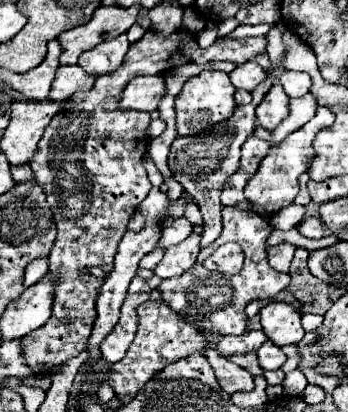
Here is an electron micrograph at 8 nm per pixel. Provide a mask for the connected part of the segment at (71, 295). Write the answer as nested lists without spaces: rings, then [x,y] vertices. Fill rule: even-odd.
[[[146,32],[142,40],[130,46],[126,60],[114,74],[98,76],[94,86],[88,92],[76,92],[70,100],[62,102],[62,110],[50,120],[50,124],[44,130],[42,140],[38,142],[38,152],[34,160],[30,160],[30,168],[36,176],[36,182],[44,188],[44,194],[48,198],[50,210],[54,214],[54,220],[58,220],[58,234],[54,240],[54,246],[48,256],[48,270],[56,276],[54,278],[54,304],[52,304],[52,316],[50,320],[38,328],[34,334],[28,334],[20,340],[22,346],[22,358],[26,366],[32,368],[32,372],[52,372],[66,360],[78,356],[86,348],[86,336],[90,336],[90,328],[94,324],[94,300],[98,294],[98,288],[102,286],[102,278],[94,274],[82,274],[82,268],[100,268],[102,272],[110,272],[110,264],[114,260],[114,252],[118,246],[118,240],[126,232],[126,224],[136,212],[136,206],[146,198],[152,184],[146,176],[146,170],[142,166],[144,150],[148,148],[148,136],[146,128],[150,124],[150,114],[146,112],[128,112],[118,110],[118,96],[126,84],[142,74],[162,74],[168,72],[174,66],[186,64],[186,62],[198,62],[206,64],[210,60],[230,60],[236,64],[244,64],[258,52],[262,52],[266,46],[266,38],[242,38],[242,40],[226,40],[224,44],[212,44],[208,50],[202,50],[196,42],[196,38],[188,32],[176,32],[168,38],[162,38],[154,32]]]

